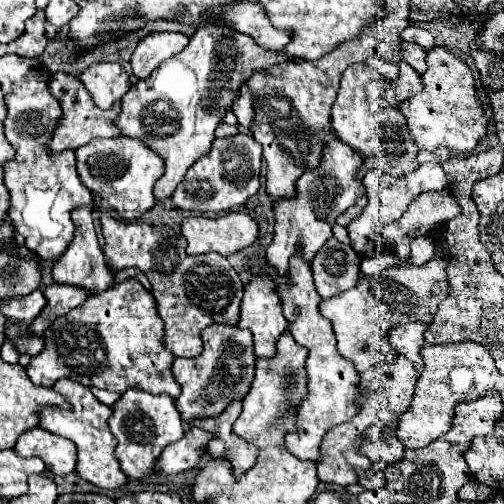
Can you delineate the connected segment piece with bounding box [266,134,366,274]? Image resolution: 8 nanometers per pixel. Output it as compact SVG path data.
M336 134L324 144L322 148L322 160L320 168L310 170L298 178L296 182L296 194L288 200L274 200L272 212L276 218L274 224L274 240L266 250L266 260L280 272L288 272L288 258L294 254L296 244L302 244L302 256L304 260L312 260L314 254L324 246L324 242L332 234L332 224L346 208L354 206L358 196L366 194L364 182L356 176L360 166L364 164L364 156L356 152L352 146L344 144Z

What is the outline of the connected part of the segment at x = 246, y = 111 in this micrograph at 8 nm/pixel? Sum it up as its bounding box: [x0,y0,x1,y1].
[232,96,254,130]

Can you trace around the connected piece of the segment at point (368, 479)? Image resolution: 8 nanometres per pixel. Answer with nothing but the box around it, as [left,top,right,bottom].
[358,470,384,488]

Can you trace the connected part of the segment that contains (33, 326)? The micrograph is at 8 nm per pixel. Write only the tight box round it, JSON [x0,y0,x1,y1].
[30,284,88,336]

